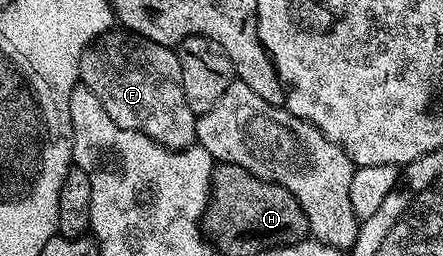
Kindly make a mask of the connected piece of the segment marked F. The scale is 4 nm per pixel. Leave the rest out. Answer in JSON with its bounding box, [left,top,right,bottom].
[79,30,197,148]

